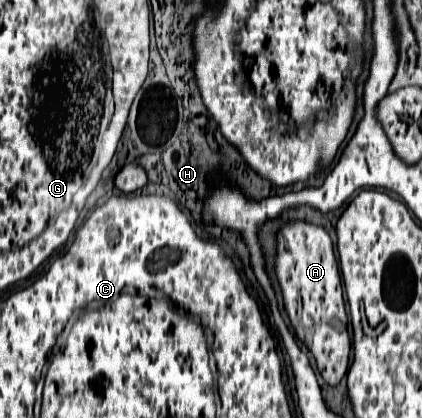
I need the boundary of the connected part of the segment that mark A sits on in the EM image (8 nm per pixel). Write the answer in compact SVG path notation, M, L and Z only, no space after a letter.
M308 222L286 224L278 234L276 276L282 288L286 312L298 338L316 356L322 378L330 386L336 386L348 372L352 342L348 332L348 314L344 308L342 278L328 232Z

